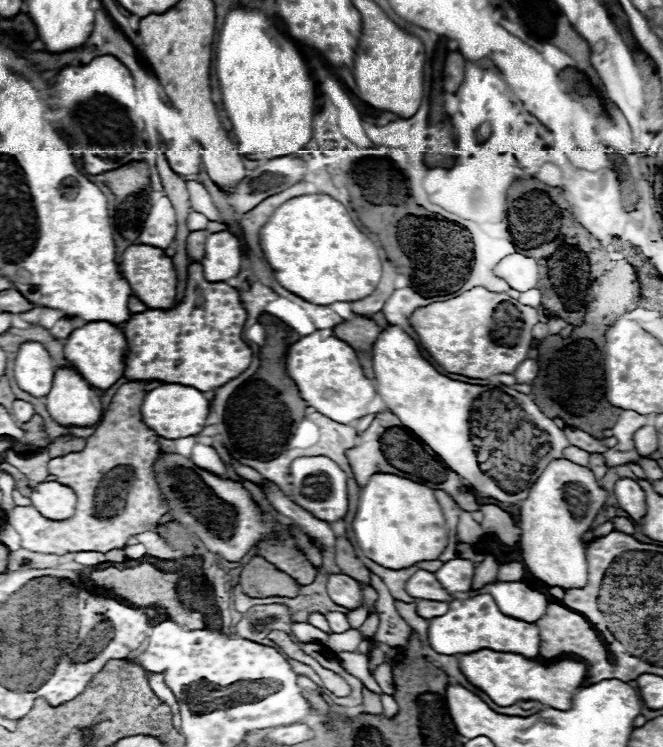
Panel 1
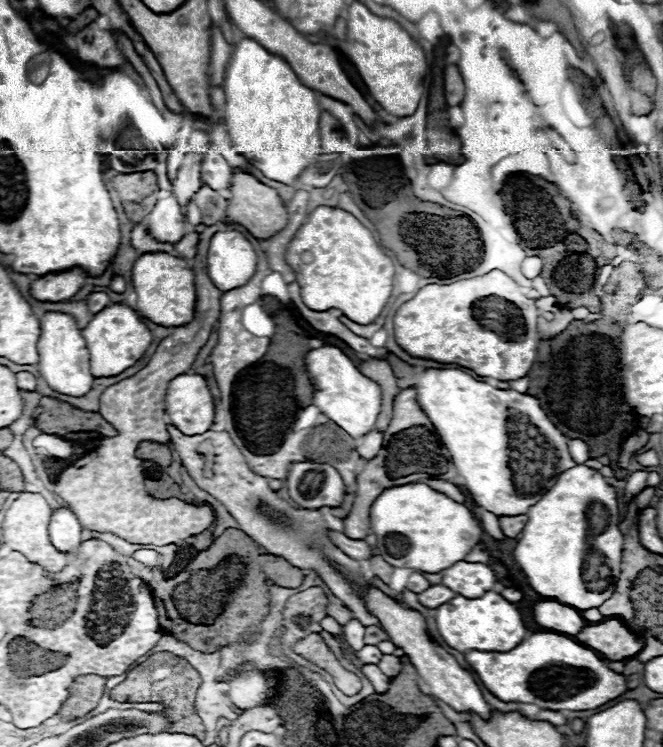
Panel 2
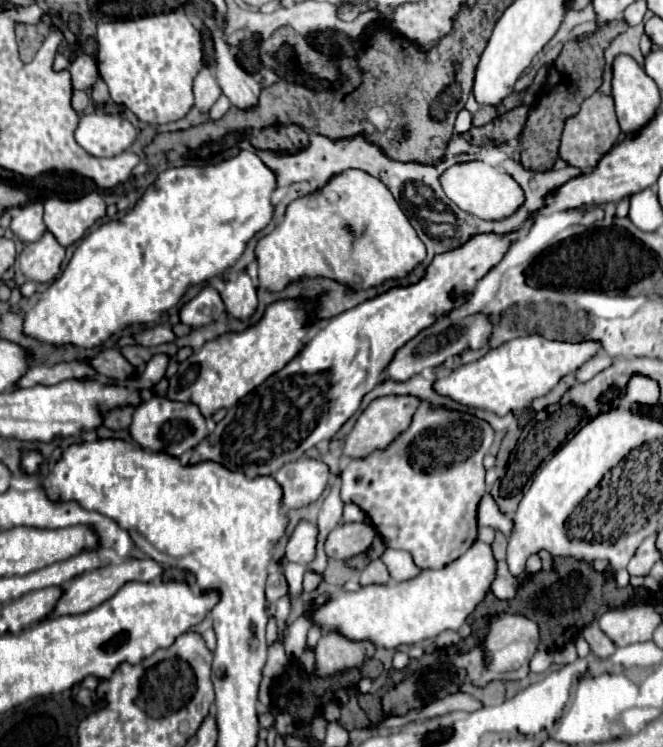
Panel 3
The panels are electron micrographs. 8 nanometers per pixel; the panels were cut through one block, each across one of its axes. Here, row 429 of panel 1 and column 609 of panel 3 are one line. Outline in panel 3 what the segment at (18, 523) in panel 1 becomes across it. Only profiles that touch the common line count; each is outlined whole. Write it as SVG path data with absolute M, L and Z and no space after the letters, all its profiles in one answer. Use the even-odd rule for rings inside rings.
M594 92L590 98L582 102L576 116L570 116L564 120L560 156L570 166L576 166L580 170L592 170L596 162L618 142L618 136L620 136L620 126L616 122L612 98L602 96L600 92Z

